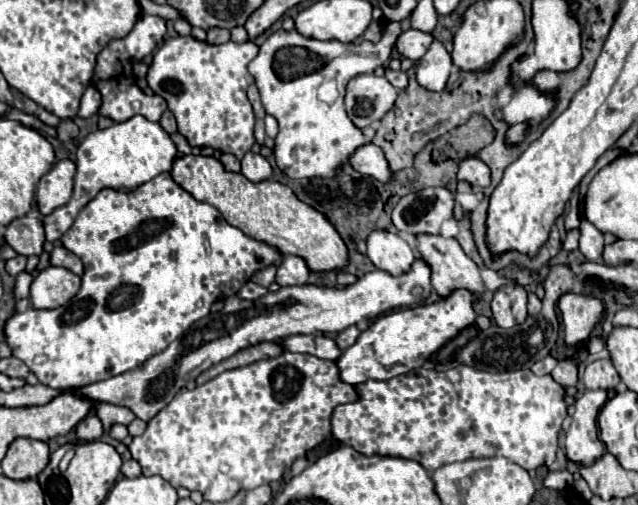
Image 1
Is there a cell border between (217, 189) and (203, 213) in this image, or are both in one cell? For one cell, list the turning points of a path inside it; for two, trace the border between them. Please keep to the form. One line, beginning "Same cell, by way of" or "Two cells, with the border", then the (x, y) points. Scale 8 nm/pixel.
Two cells, with the border (170, 173), (173, 180), (183, 190), (189, 192), (195, 200), (207, 202), (207, 204), (217, 208), (231, 226), (239, 228), (243, 234), (252, 238)

